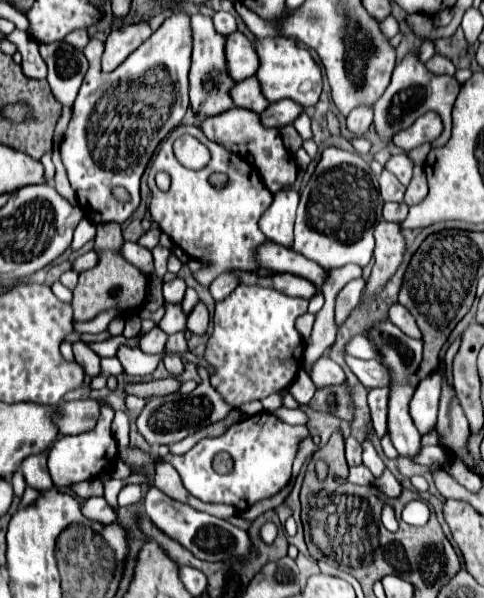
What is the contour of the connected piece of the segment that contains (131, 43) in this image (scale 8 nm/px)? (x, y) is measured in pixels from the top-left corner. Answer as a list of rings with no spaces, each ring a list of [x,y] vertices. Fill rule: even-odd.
[[[148,21],[130,23],[114,29],[106,39],[106,49],[102,55],[102,71],[114,71],[126,57],[136,51],[152,35]]]

